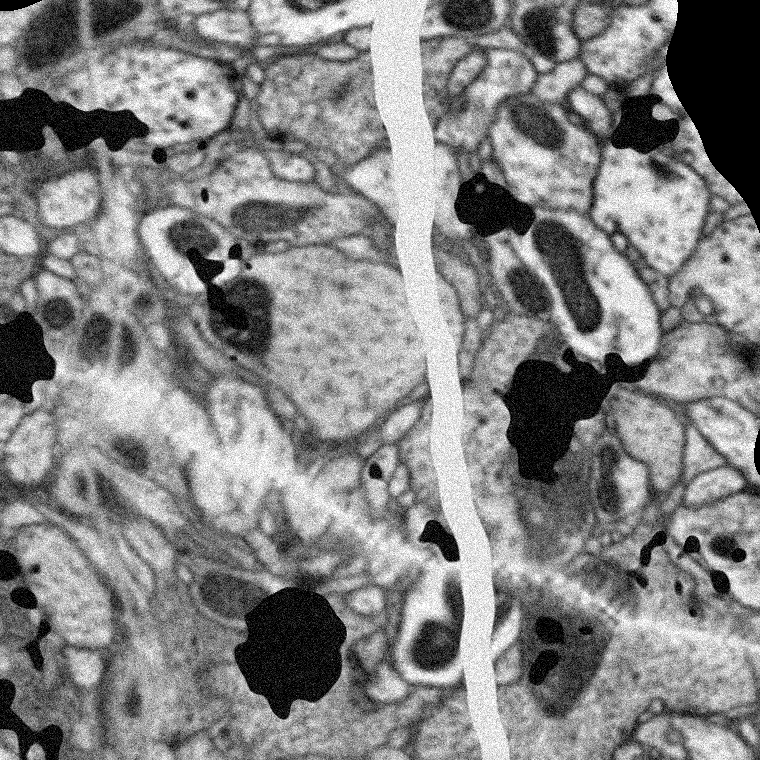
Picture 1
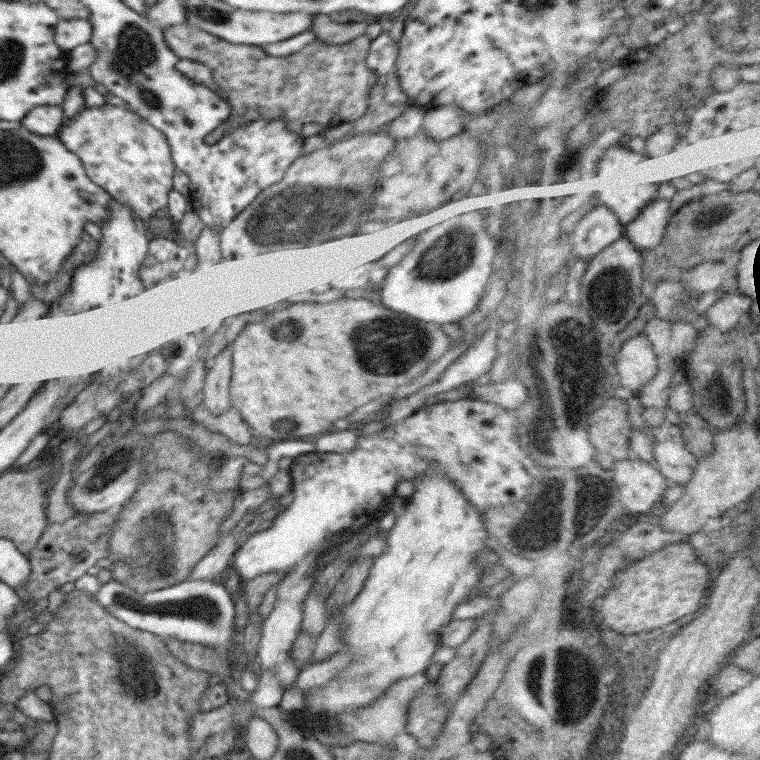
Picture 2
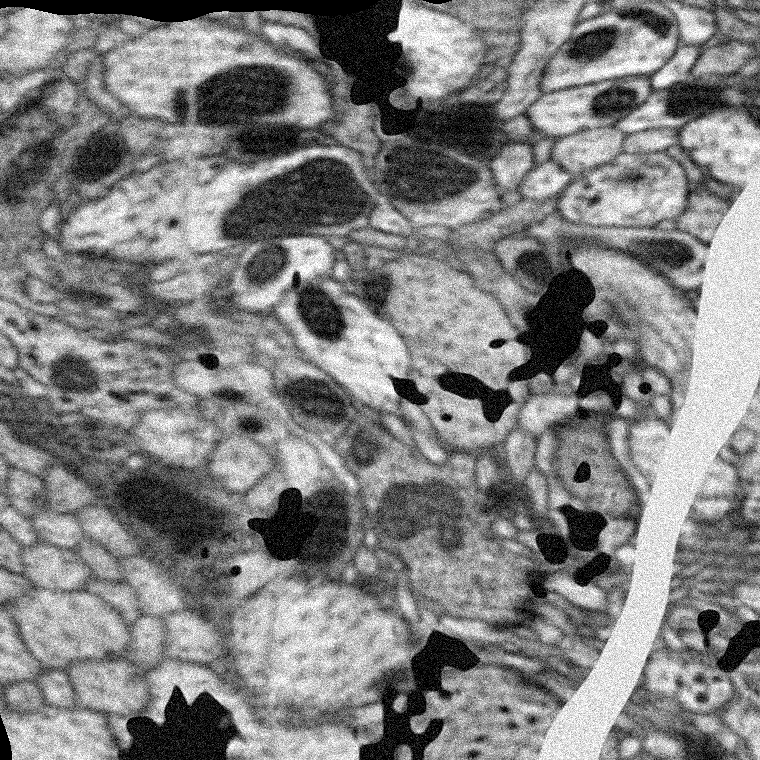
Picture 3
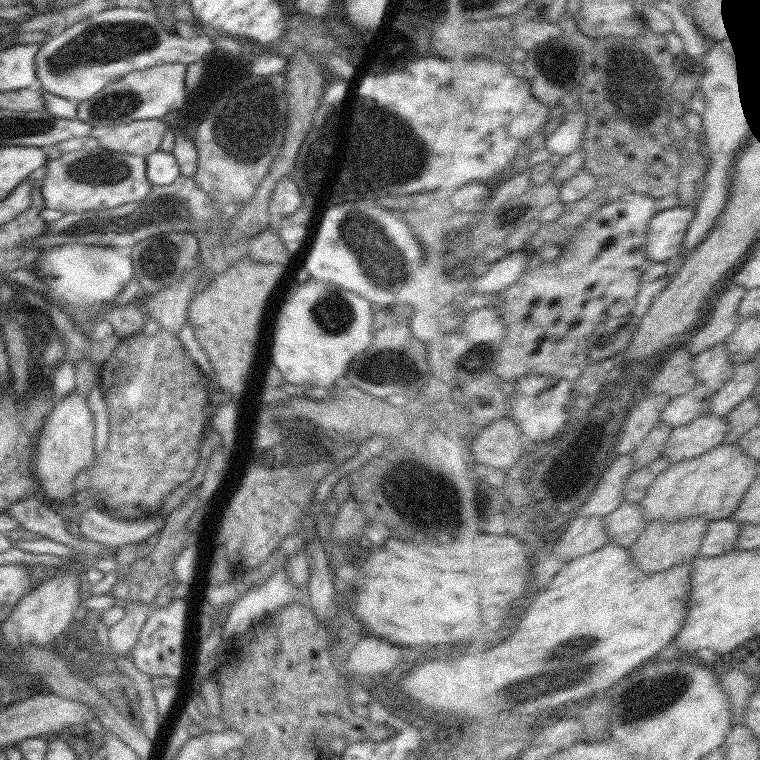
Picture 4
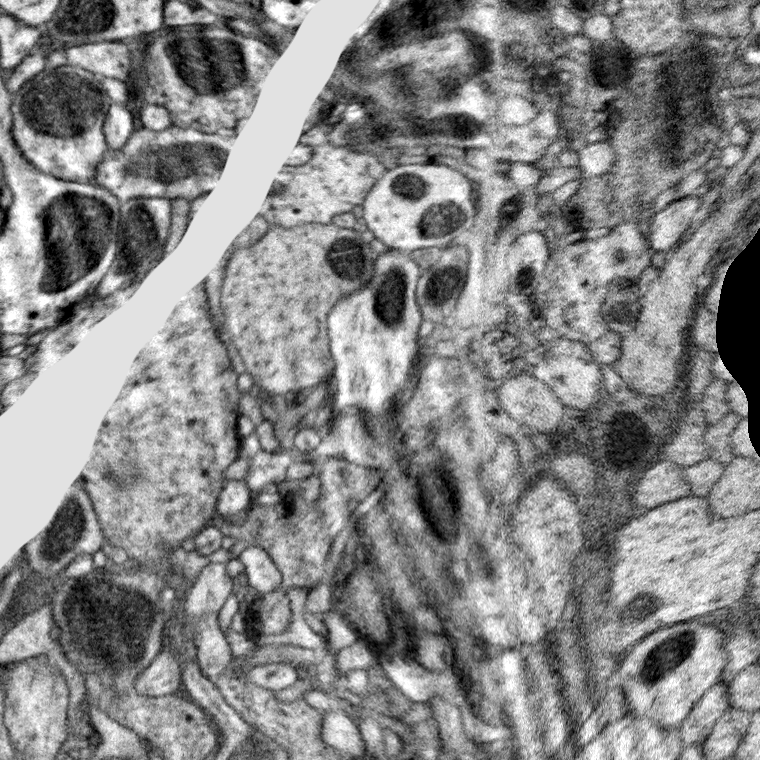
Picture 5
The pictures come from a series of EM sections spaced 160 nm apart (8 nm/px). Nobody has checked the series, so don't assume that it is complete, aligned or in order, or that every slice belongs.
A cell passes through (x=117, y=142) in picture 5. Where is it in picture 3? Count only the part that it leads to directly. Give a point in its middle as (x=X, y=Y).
(x=542, y=182)

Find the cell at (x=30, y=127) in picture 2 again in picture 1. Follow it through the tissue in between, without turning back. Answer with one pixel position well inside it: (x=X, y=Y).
(x=587, y=106)

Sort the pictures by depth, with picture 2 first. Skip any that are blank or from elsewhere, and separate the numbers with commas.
2, 1, 5, 4, 3

